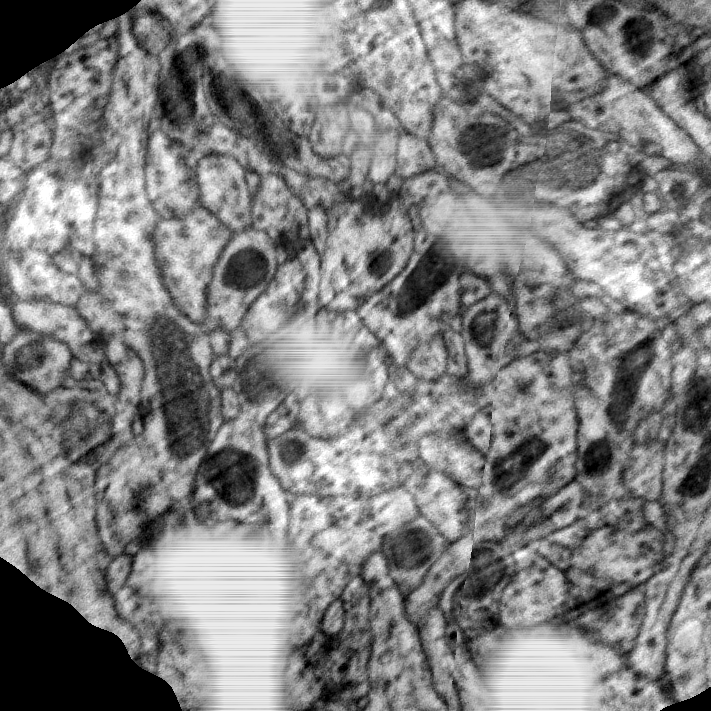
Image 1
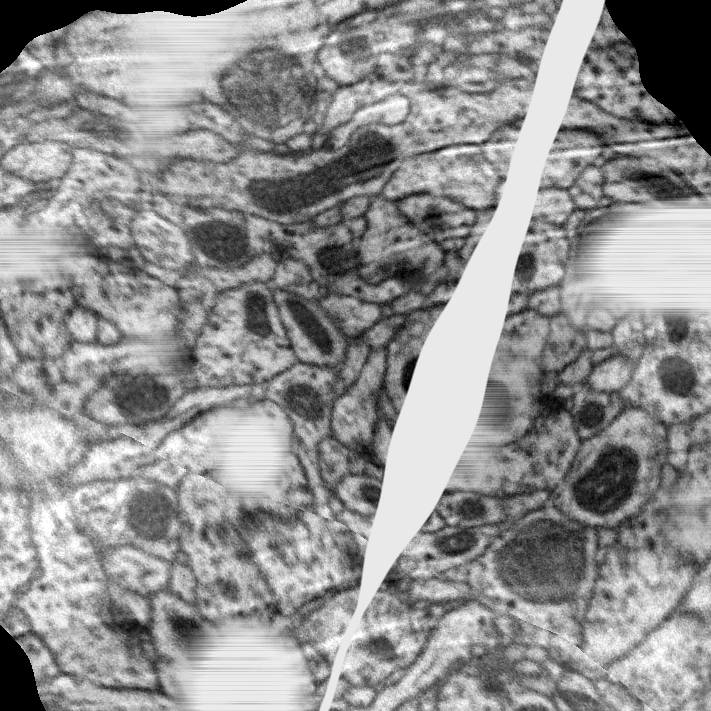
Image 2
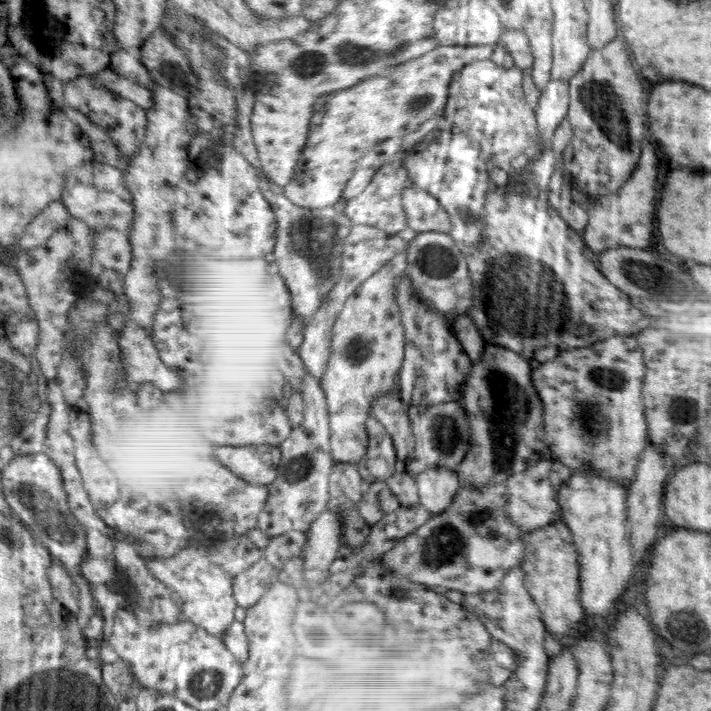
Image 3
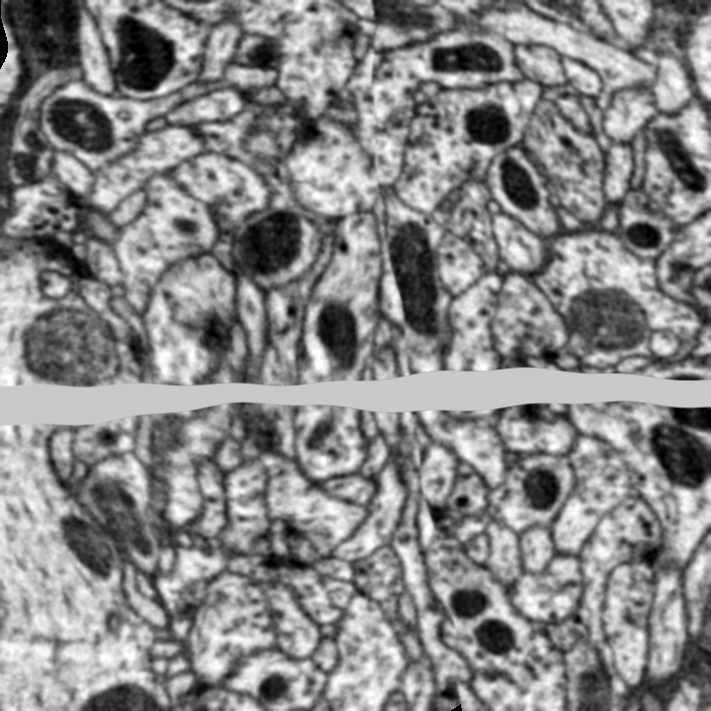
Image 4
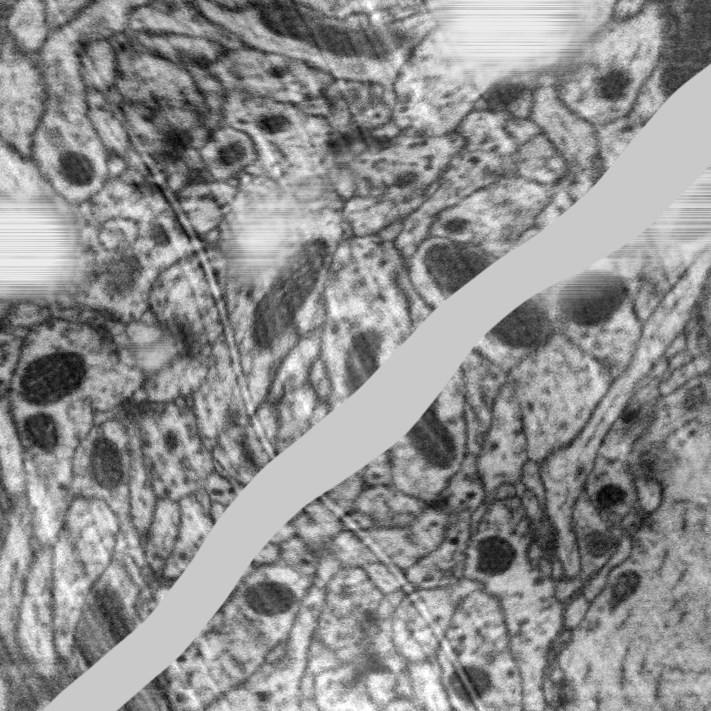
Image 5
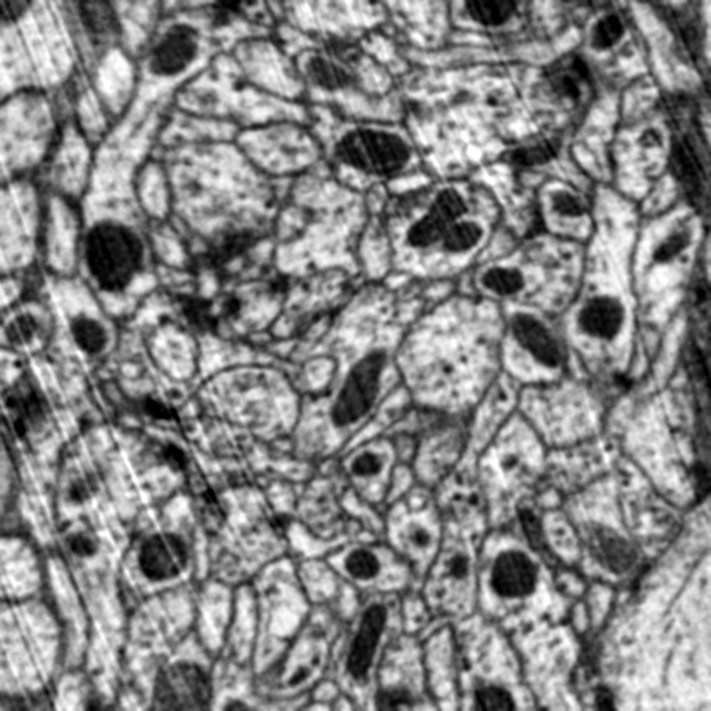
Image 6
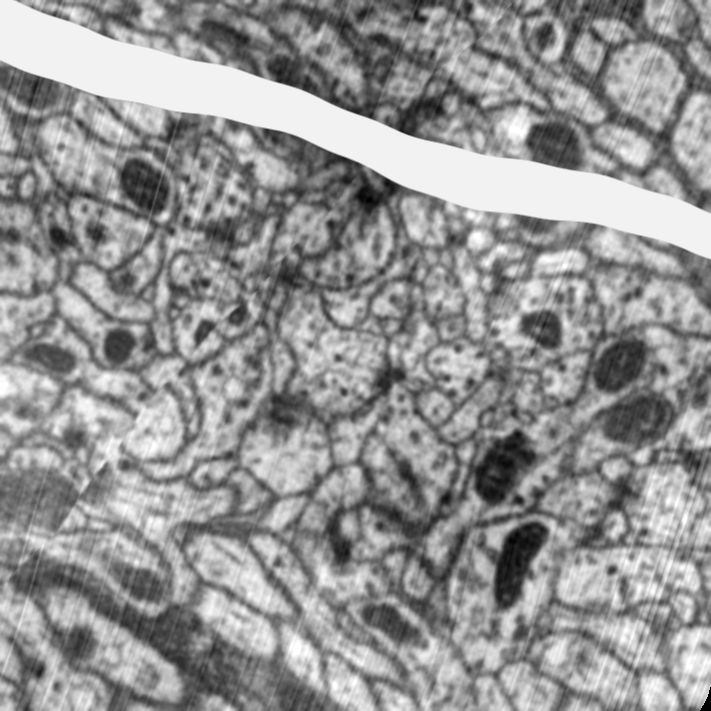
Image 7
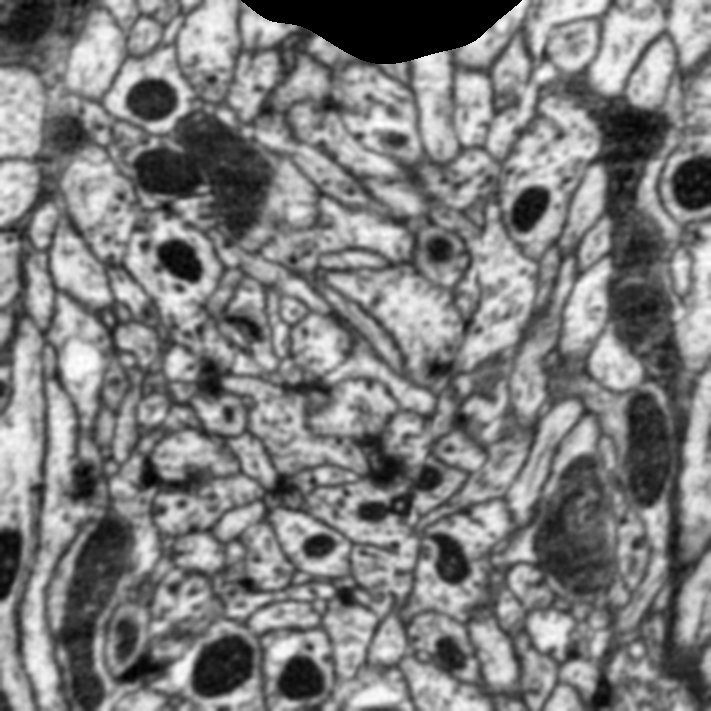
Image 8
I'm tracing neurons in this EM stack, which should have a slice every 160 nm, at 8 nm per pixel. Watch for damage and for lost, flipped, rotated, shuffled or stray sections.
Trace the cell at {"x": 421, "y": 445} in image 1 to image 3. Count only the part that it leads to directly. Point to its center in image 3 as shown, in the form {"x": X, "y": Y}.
{"x": 361, "y": 116}

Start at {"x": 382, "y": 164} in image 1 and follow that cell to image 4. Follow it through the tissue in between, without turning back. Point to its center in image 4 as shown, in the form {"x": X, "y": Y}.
{"x": 536, "y": 551}

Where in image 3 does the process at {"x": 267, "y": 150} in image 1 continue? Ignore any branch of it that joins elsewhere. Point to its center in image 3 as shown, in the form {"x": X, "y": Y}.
{"x": 323, "y": 537}

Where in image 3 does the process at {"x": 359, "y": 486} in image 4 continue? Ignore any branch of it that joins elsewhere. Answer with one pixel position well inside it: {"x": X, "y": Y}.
{"x": 258, "y": 464}

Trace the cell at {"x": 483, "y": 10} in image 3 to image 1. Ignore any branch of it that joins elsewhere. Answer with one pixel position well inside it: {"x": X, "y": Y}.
{"x": 642, "y": 472}

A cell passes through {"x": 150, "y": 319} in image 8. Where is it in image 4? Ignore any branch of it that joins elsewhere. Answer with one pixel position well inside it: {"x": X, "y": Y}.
{"x": 629, "y": 109}

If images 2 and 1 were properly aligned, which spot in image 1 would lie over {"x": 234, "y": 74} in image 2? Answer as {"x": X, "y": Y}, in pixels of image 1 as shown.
{"x": 71, "y": 462}

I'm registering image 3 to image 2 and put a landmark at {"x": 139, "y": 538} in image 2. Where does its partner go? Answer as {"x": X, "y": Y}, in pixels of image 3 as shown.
{"x": 251, "y": 2}

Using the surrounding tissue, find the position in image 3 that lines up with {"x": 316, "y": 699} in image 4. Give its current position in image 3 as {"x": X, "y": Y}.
{"x": 239, "y": 692}

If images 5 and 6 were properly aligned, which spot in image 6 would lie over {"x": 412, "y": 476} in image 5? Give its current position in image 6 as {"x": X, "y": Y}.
{"x": 431, "y": 475}

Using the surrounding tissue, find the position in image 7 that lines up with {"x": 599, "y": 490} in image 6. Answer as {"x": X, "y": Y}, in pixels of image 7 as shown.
{"x": 96, "y": 493}

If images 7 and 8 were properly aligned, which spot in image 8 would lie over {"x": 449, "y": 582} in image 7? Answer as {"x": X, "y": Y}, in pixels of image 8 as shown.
{"x": 453, "y": 231}

